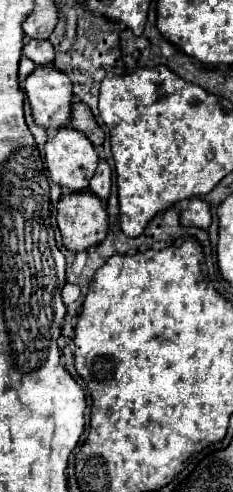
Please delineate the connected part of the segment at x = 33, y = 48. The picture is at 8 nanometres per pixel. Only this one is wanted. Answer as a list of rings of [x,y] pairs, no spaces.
[[[28,40],[24,46],[24,56],[36,62],[36,66],[48,66],[54,62],[54,48],[48,40]]]

